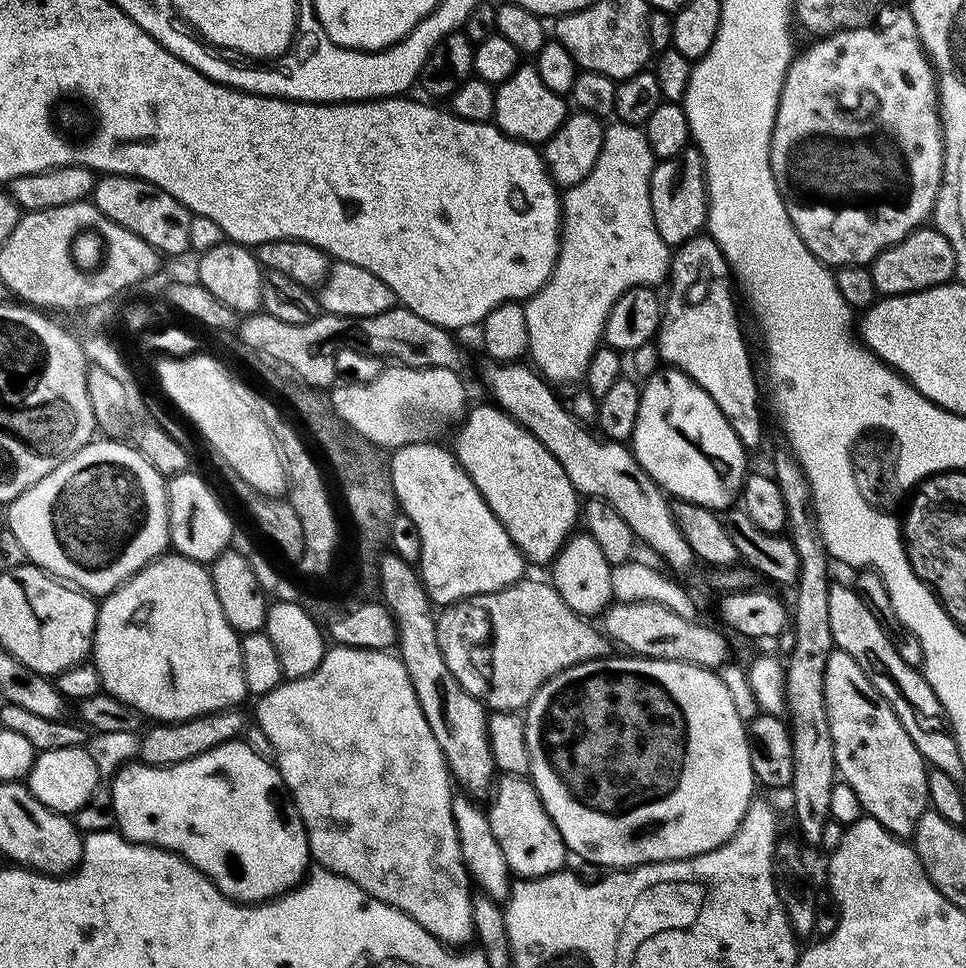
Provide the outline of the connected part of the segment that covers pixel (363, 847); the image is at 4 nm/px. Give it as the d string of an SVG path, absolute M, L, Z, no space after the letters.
M332 646L325 651L322 662L318 670L314 670L314 674L306 674L306 678L297 680L285 679L277 688L259 697L255 703L256 724L272 747L271 755L274 757L276 769L280 771L284 785L292 795L292 801L296 804L298 814L304 823L304 829L308 831L308 851L311 859L319 867L330 870L342 878L350 878L350 882L362 886L366 894L402 910L402 914L410 914L410 918L414 918L414 922L418 922L422 930L434 934L434 938L438 938L442 943L449 946L467 945L464 943L468 939L472 940L474 936L471 916L474 888L470 883L468 867L464 865L458 842L458 830L452 813L454 781L448 770L446 758L442 754L442 746L438 746L438 738L434 738L434 730L430 730L430 722L426 722L426 714L422 714L418 694L414 694L410 674L406 674L406 666L400 661L399 655L379 648Z

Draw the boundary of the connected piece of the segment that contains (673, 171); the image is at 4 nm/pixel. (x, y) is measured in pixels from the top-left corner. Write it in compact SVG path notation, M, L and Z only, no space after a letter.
M684 148L678 154L674 154L674 158L661 160L653 167L650 178L650 210L654 214L654 226L658 234L662 234L662 242L670 246L684 244L705 231L708 223L708 183L704 173L704 159L699 148Z

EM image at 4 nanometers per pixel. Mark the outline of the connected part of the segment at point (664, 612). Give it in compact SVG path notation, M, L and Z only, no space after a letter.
M616 602L603 613L602 631L613 645L622 647L631 655L643 656L650 660L677 660L696 664L700 668L719 670L724 667L728 656L728 644L716 628L699 624L696 618L689 618L670 610L661 604Z

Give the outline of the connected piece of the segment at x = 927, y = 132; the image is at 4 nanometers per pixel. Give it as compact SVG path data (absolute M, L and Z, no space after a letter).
M907 7L880 8L874 16L874 22L860 28L843 28L841 32L819 37L804 53L797 55L788 67L784 85L780 91L778 110L774 118L774 130L770 142L770 166L774 174L774 182L778 186L781 198L788 211L794 230L806 242L823 264L843 266L846 264L871 265L876 255L886 251L891 244L906 238L915 228L921 227L924 220L933 215L936 207L936 195L940 189L940 179L944 173L944 125L940 123L940 98L938 81L932 61L924 52L922 42L918 38L918 26L914 26L914 18Z

